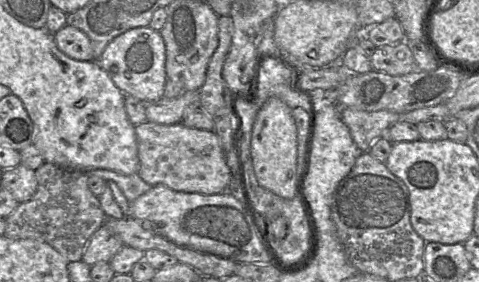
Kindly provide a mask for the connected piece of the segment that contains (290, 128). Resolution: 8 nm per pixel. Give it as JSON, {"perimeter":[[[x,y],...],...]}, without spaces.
{"perimeter":[[[271,97],[257,112],[251,133],[251,161],[258,183],[282,198],[297,197],[297,158],[297,127],[292,109],[279,98]]]}

